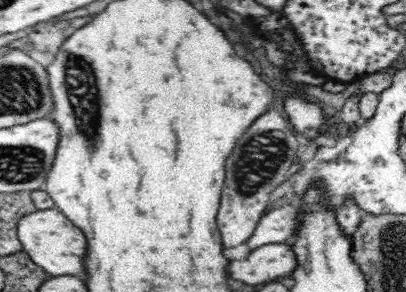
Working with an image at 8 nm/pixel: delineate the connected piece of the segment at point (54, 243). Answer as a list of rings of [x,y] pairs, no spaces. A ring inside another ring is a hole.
[[[58,208],[50,210],[36,210],[32,214],[26,214],[18,222],[18,240],[22,244],[22,250],[38,264],[44,268],[50,276],[78,276],[88,272],[86,264],[86,248],[88,240],[82,228],[78,228],[68,216],[64,216]]]

